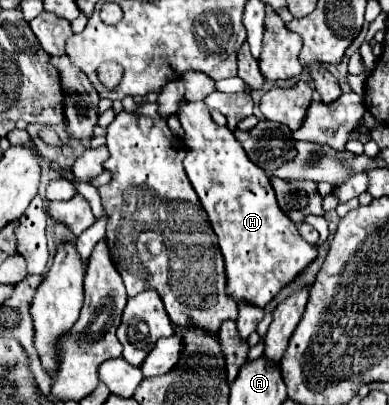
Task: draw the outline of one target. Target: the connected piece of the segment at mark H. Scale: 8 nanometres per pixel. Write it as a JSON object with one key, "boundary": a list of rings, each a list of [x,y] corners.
{"boundary":[[[185,101],[177,109],[177,119],[185,129],[185,171],[187,177],[199,195],[203,209],[209,215],[211,227],[219,239],[219,249],[225,259],[225,279],[227,279],[227,295],[235,303],[249,303],[255,307],[265,307],[285,285],[289,285],[301,271],[305,271],[317,259],[317,245],[309,245],[301,235],[297,225],[279,209],[275,191],[267,173],[249,161],[245,149],[235,139],[235,135],[227,127],[219,127],[203,101]]]}

